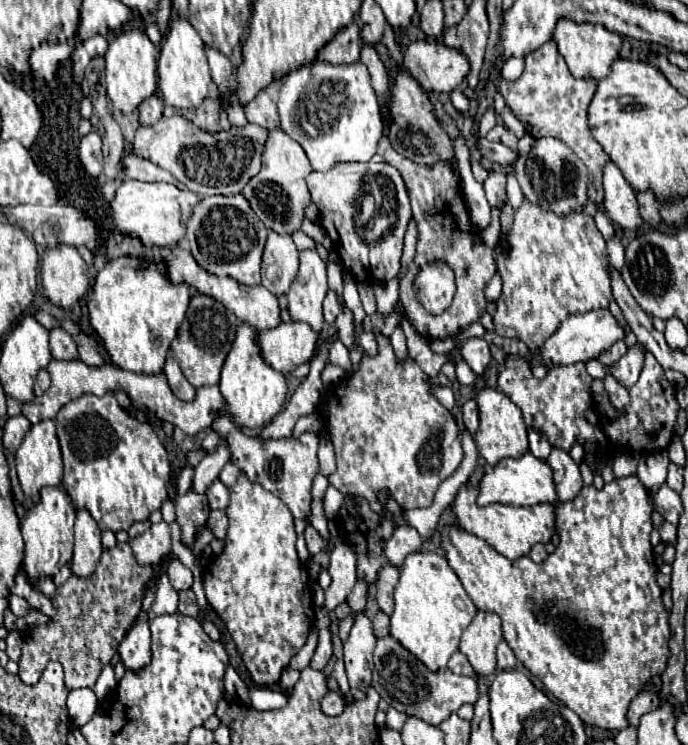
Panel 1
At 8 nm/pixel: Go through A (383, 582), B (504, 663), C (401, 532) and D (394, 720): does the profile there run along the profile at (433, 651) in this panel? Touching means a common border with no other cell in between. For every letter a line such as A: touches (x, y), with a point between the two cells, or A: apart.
A: touches (393, 591)
B: apart
C: touches (407, 555)
D: apart

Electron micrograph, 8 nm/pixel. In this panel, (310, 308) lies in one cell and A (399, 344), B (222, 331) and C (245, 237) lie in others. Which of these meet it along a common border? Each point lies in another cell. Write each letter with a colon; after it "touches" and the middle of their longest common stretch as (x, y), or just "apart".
A: apart
B: apart
C: apart

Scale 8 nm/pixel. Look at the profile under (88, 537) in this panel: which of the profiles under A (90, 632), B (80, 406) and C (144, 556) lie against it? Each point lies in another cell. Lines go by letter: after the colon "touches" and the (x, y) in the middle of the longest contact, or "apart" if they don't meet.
A: touches (93, 570)
B: touches (91, 517)
C: apart

